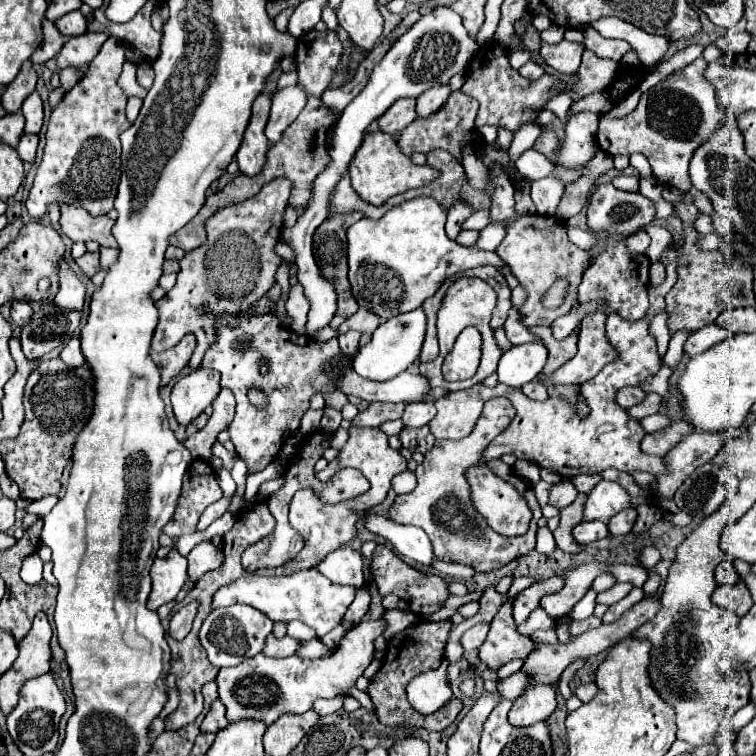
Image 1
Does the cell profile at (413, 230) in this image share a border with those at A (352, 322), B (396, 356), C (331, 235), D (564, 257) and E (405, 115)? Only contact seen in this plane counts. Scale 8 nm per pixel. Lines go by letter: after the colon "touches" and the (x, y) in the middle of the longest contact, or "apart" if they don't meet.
A: touches (372, 312)
B: touches (401, 314)
C: touches (347, 262)
D: touches (509, 267)
E: apart

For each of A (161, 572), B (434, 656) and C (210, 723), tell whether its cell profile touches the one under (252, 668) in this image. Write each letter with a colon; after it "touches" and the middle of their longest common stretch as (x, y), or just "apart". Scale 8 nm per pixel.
A: apart
B: touches (370, 700)
C: touches (224, 708)

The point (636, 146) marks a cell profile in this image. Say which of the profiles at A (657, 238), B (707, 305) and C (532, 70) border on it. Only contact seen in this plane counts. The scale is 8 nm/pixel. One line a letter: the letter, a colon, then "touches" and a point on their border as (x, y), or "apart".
A: apart
B: touches (674, 188)
C: apart

